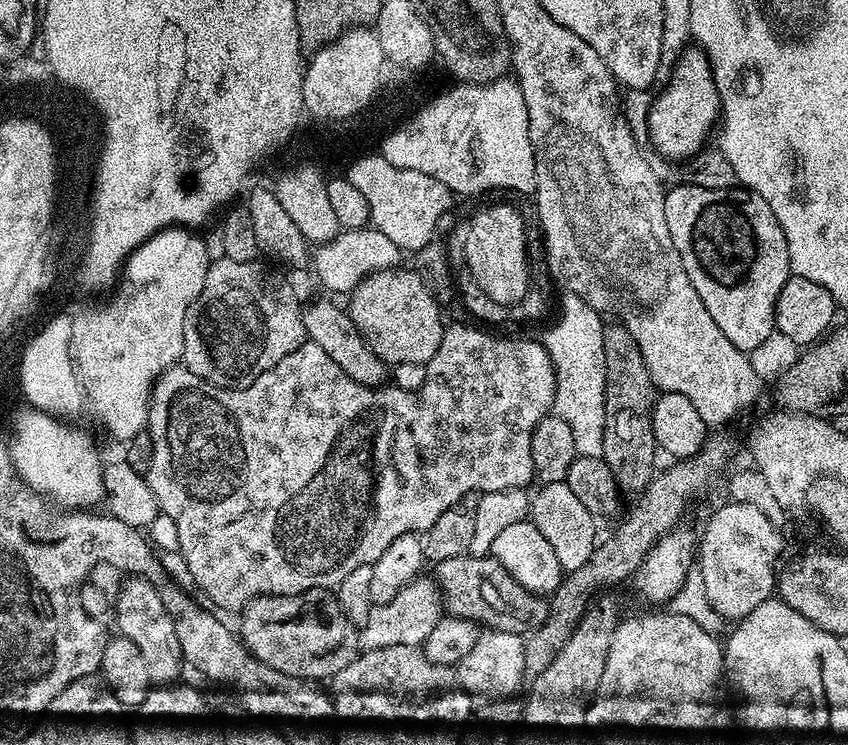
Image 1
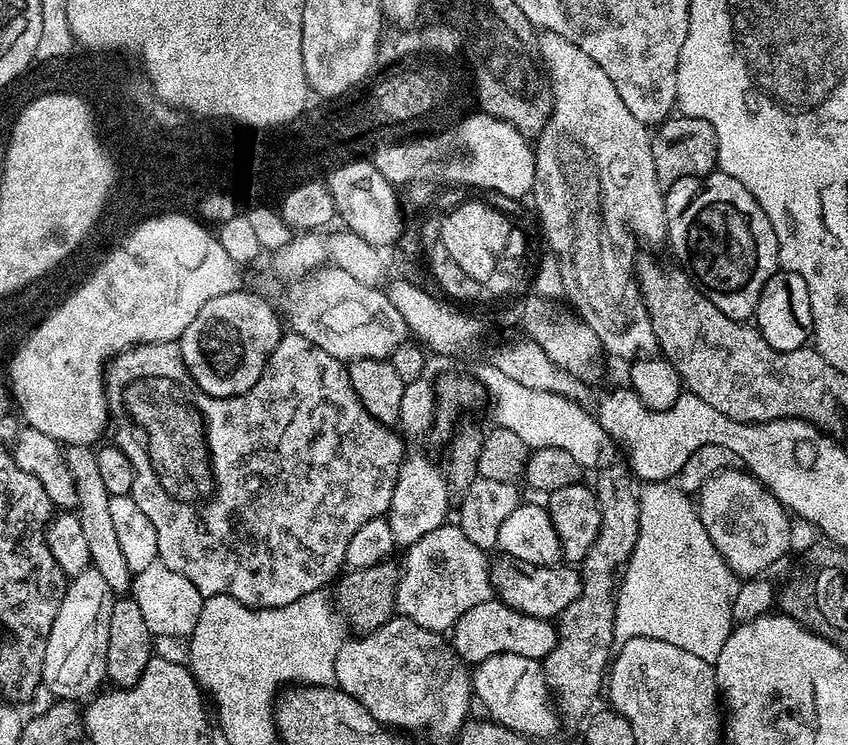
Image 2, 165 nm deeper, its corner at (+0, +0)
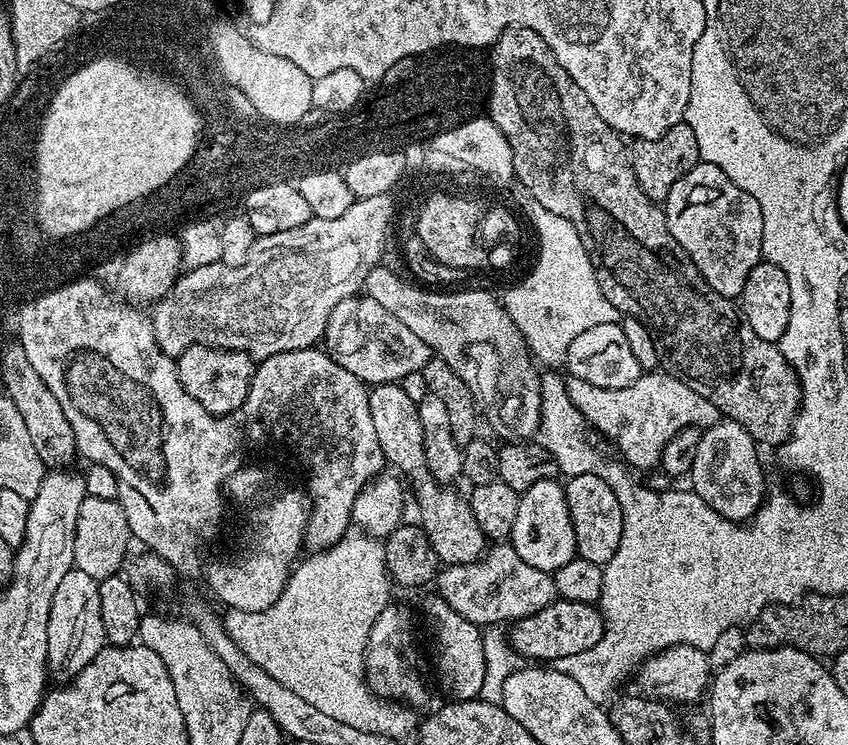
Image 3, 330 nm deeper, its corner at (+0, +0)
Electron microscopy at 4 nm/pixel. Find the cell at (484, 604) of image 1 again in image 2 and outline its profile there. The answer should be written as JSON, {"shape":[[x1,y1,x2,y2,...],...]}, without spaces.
{"shape":[[501,555,500,561,495,561,493,569,494,592,498,599,514,611,521,612,524,615,530,615,532,618,540,618,549,621,555,621,563,614,567,606,575,600,578,594,582,594,581,569,567,562,551,564,550,566,534,566,530,562,513,560,512,557]]}

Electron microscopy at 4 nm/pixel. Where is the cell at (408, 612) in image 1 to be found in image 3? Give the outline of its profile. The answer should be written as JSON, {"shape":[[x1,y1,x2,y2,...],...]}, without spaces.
{"shape":[[496,542,485,551,481,559,465,564,449,564,437,571,434,588,450,606,450,610,458,610,462,618,481,626,504,626,509,622,515,622,542,610,557,599,556,587,551,575,518,558,518,554,512,549,511,543]]}

